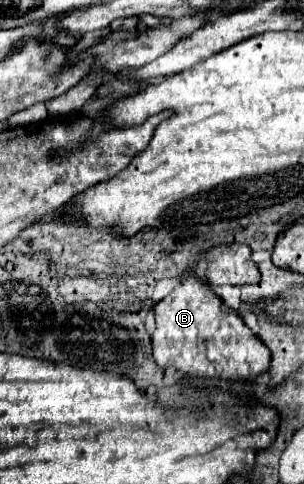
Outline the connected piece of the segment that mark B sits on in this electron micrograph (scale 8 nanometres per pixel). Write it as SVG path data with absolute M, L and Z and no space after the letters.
M194 271L182 275L182 283L172 289L162 301L154 305L156 329L152 333L152 353L156 363L166 369L174 365L176 369L192 377L222 377L222 379L256 379L270 367L270 351L264 343L244 325L242 317L224 305L224 301L208 287L206 281L194 275Z

